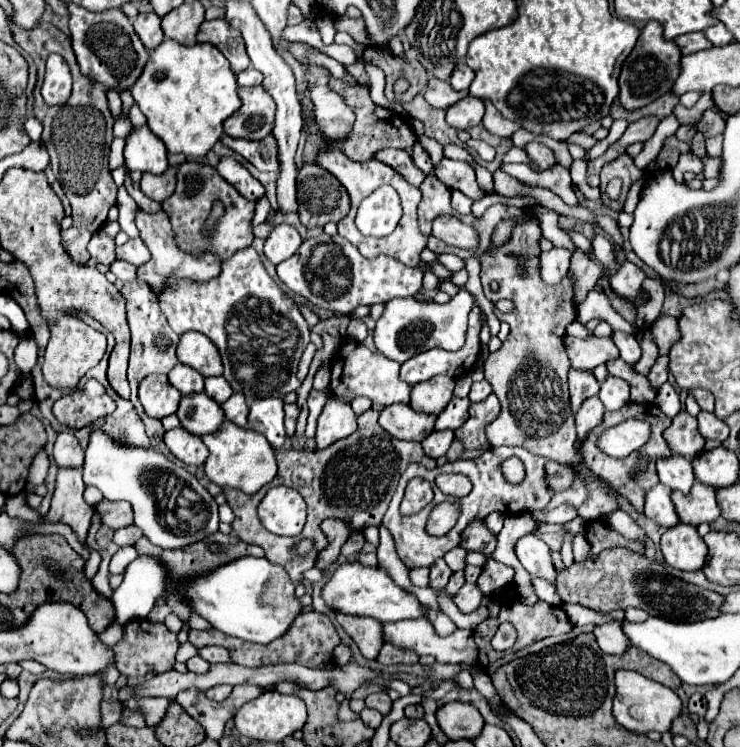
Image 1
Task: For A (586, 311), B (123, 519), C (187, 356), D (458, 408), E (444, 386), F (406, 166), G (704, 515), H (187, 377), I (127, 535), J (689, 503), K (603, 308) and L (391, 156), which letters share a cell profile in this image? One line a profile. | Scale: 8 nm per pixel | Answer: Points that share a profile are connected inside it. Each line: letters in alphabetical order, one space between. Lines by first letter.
A K
B
C
D
E
F L
G J
H
I

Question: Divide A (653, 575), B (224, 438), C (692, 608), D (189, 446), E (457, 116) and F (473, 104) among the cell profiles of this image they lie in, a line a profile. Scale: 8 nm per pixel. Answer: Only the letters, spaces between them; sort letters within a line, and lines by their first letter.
A C
B
D
E F

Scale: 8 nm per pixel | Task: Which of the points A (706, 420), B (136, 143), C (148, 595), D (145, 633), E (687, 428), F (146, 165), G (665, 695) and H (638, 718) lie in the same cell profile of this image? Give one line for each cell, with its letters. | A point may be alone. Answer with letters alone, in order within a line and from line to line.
A
B F
C
D
E
G H

